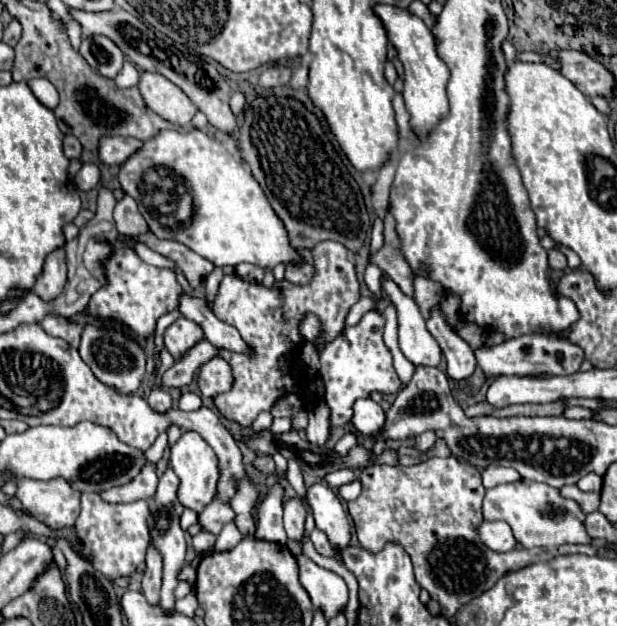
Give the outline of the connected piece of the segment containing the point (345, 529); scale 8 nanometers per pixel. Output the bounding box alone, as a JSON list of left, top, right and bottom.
[307,484,351,550]

